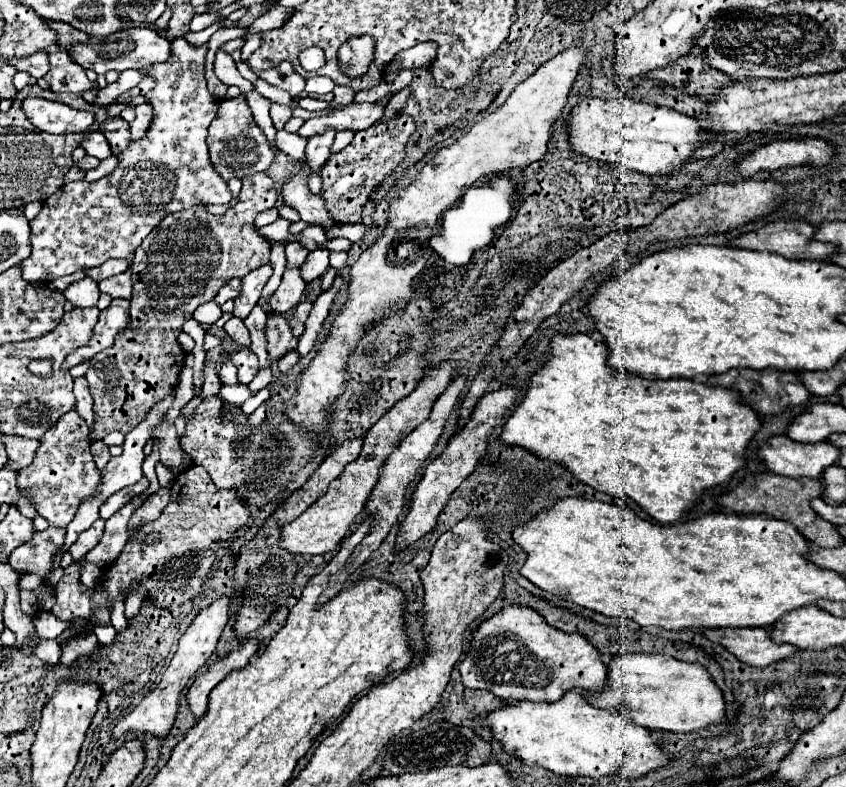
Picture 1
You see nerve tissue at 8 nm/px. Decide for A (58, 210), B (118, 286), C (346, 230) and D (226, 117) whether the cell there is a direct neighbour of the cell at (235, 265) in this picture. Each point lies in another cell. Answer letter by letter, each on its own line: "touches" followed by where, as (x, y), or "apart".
A: touches (160, 222)
B: touches (132, 283)
C: apart
D: touches (253, 173)

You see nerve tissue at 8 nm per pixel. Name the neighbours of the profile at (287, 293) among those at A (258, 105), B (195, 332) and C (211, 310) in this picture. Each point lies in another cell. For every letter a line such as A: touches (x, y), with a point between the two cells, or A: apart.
A: apart
B: apart
C: apart

